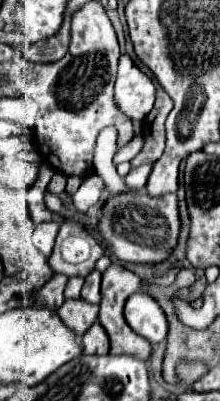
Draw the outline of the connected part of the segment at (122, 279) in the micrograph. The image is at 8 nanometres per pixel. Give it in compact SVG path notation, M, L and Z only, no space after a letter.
M109 267L103 273L103 281L101 281L101 311L99 311L99 323L105 327L109 339L111 339L111 353L113 351L127 351L131 355L137 355L139 359L147 361L149 353L151 353L151 343L147 343L147 339L143 339L141 335L135 335L135 331L131 331L127 327L127 321L123 319L123 303L129 299L129 295L133 295L135 291L139 291L141 287L141 279L125 269L125 267Z

